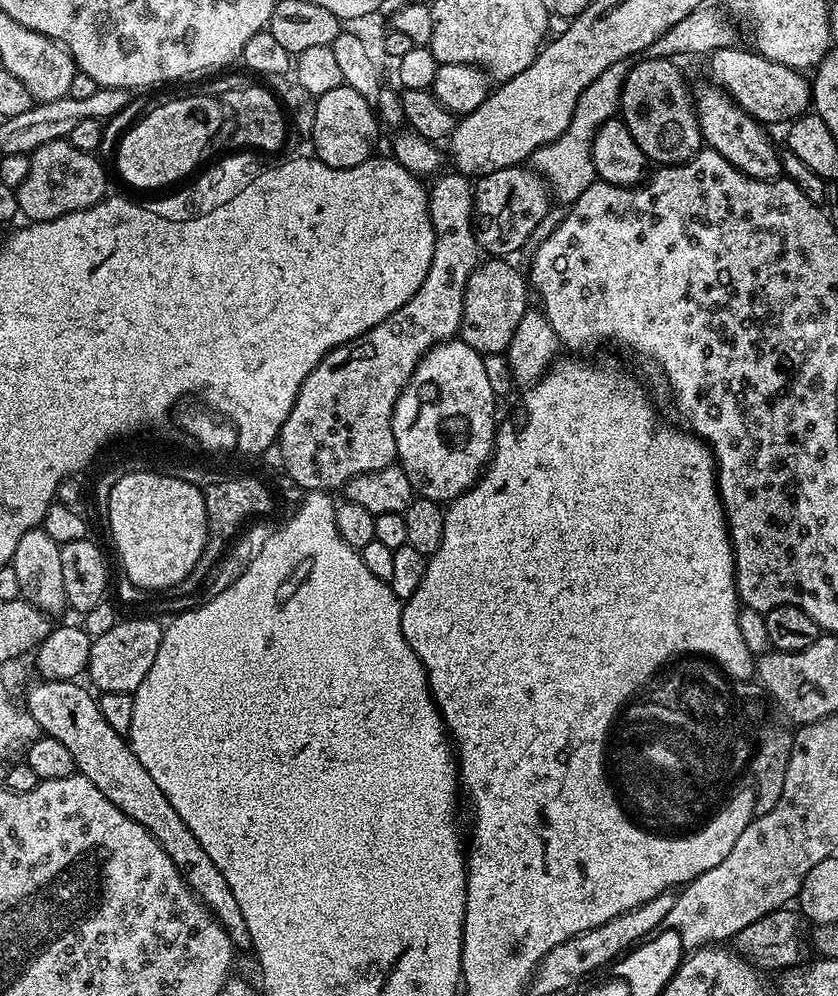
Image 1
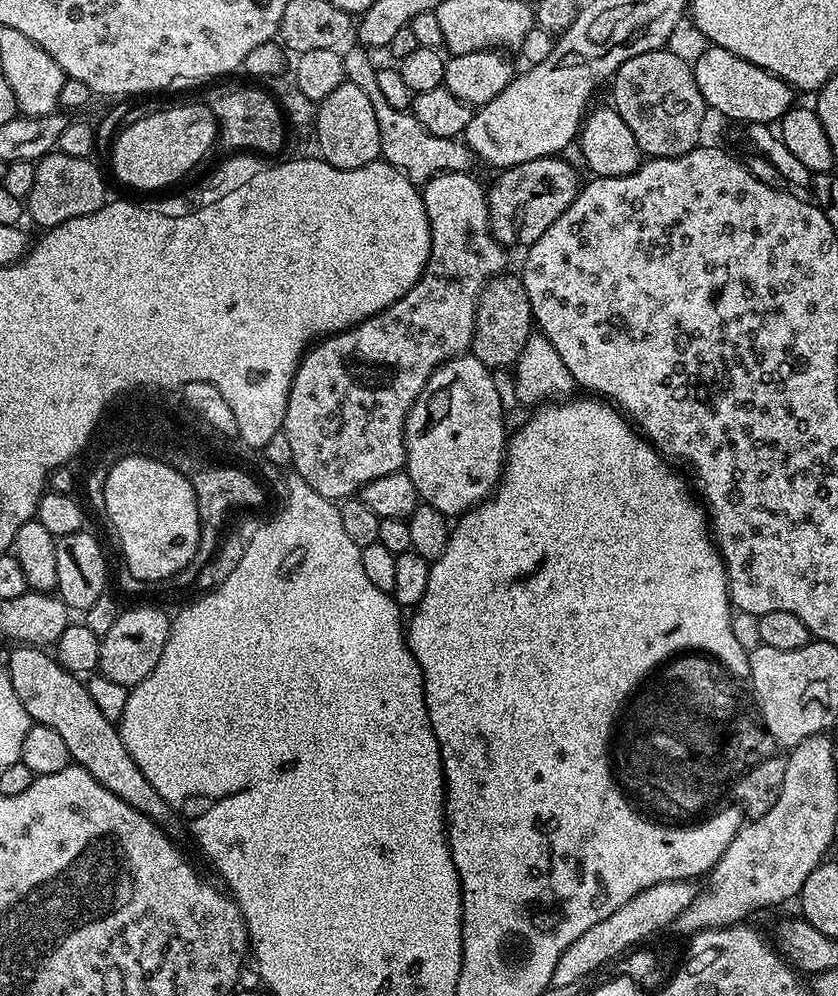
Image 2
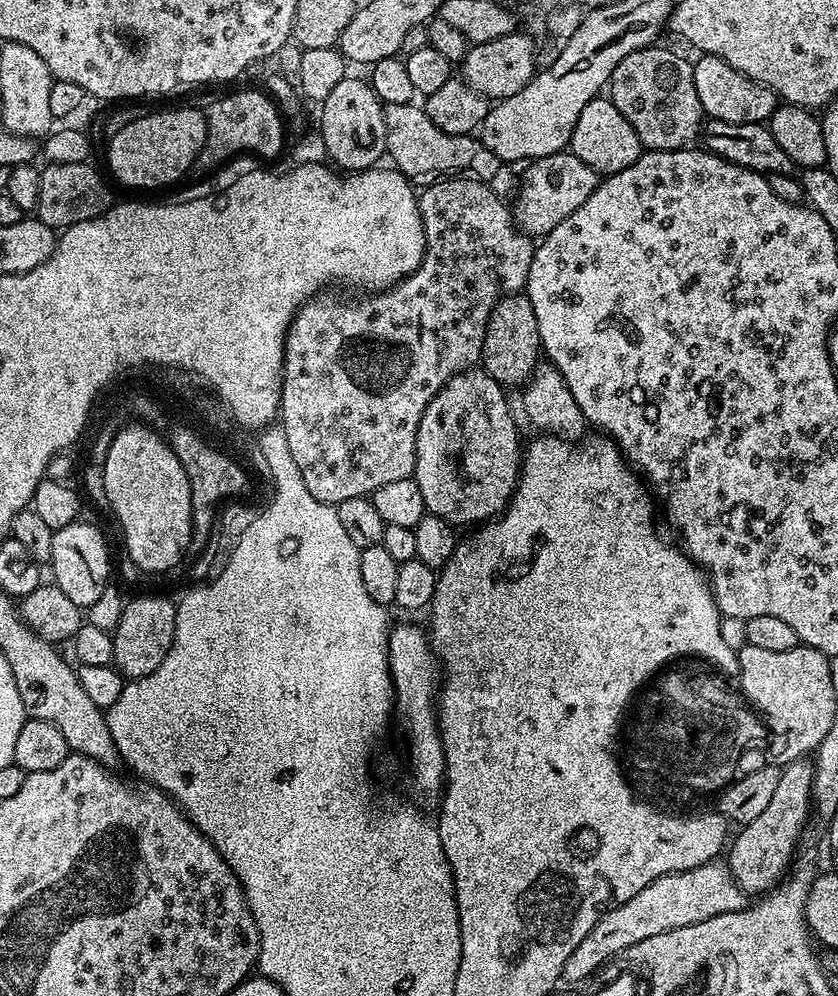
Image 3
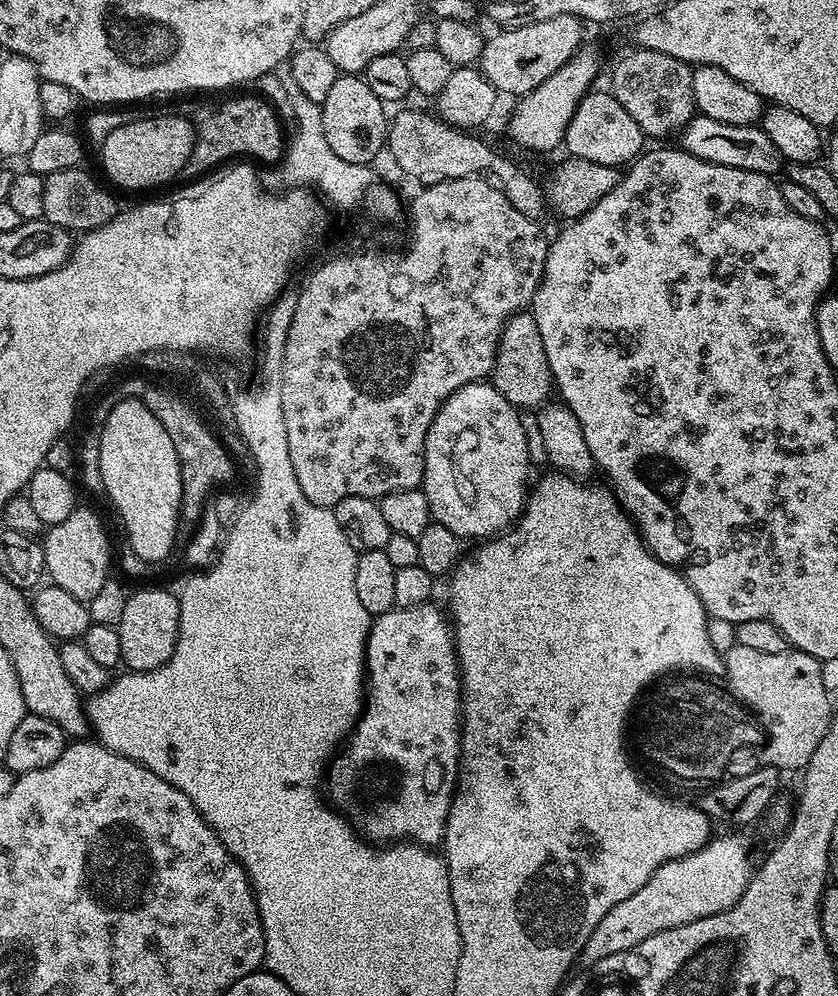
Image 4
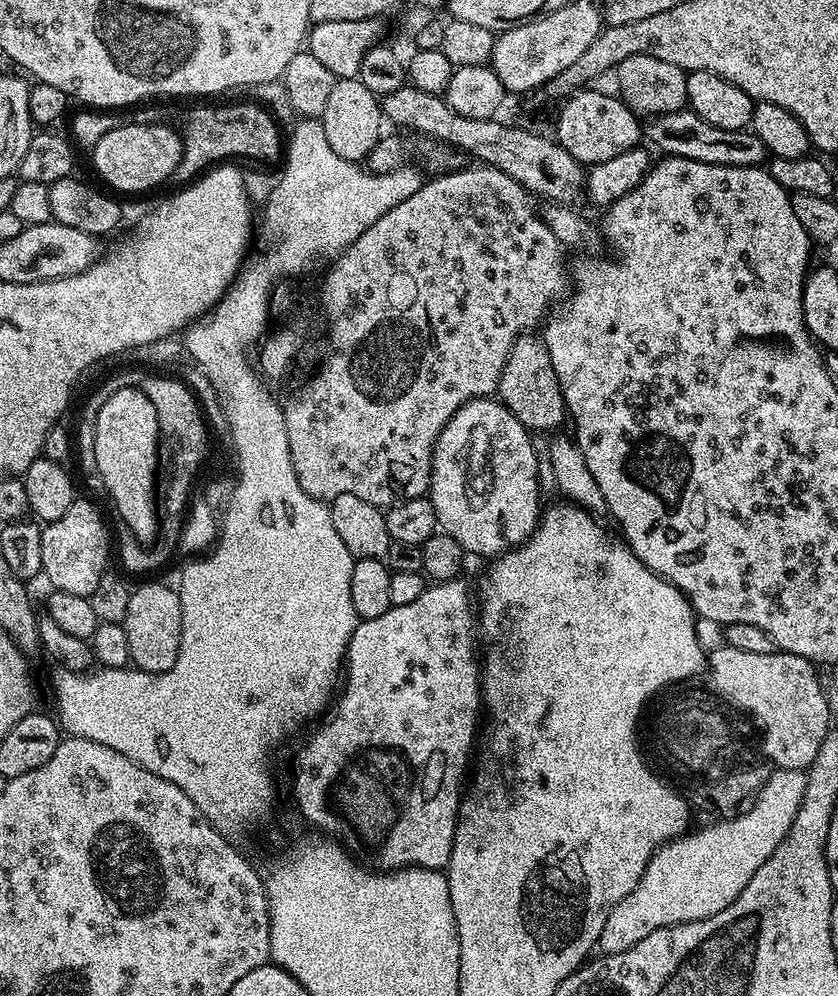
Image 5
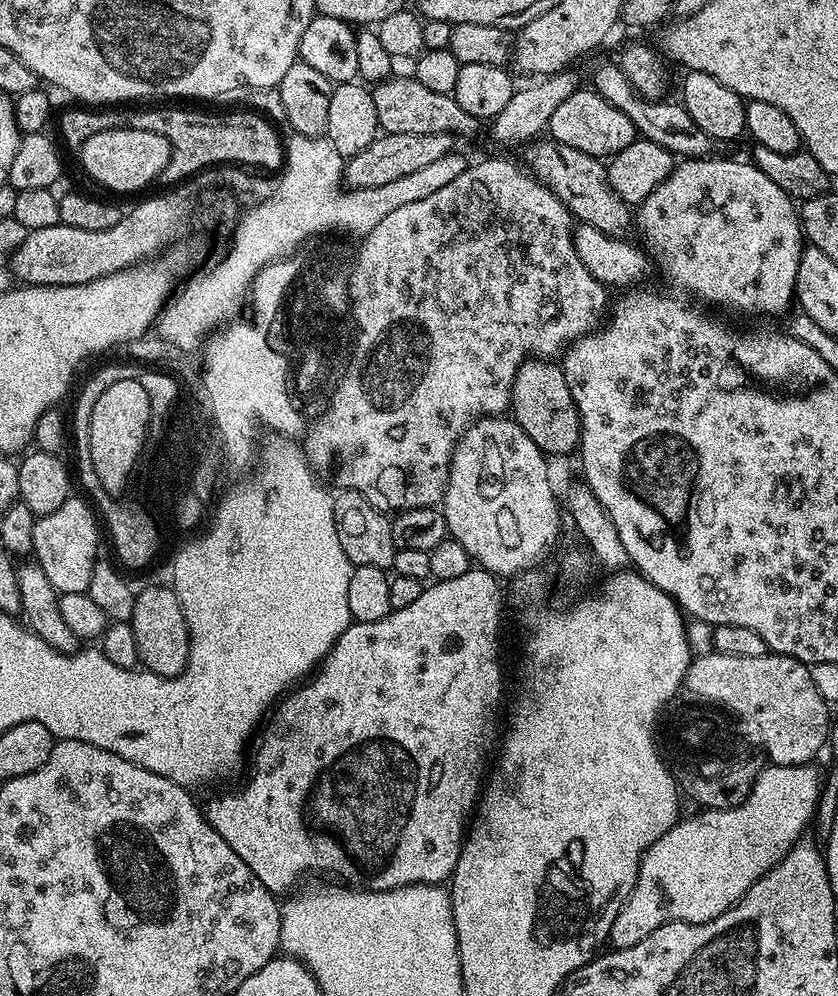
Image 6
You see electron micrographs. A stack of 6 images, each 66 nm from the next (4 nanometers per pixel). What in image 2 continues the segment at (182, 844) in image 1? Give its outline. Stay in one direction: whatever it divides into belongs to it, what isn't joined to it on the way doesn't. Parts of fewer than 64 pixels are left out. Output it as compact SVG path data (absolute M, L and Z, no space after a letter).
M16 646L11 650L13 652L9 654L8 661L6 661L8 676L12 680L14 694L18 694L18 702L22 702L22 706L26 706L28 717L33 722L42 726L50 726L50 730L57 732L65 740L66 750L70 750L71 763L79 764L91 776L98 778L98 782L102 782L102 786L106 786L106 790L110 790L110 794L118 794L118 798L122 798L122 802L134 806L136 810L146 814L157 824L167 825L167 820L173 819L174 816L172 807L160 797L158 790L154 790L154 786L150 786L150 782L146 782L146 774L142 774L142 770L138 770L138 762L134 762L134 758L130 758L130 750L126 750L126 746L122 742L119 727L113 721L108 720L106 714L102 714L102 710L98 710L98 706L94 706L94 698L90 698L85 681L79 675L63 668L55 655L48 653L47 656L44 653L47 651L43 647Z

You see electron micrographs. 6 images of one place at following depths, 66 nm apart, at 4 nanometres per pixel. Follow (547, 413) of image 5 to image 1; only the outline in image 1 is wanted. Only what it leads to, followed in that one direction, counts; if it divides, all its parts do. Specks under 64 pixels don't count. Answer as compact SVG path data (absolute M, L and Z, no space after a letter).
M488 258L477 264L466 282L464 323L458 333L459 339L465 340L475 352L504 354L524 312L530 308L528 292L530 296L530 284L525 273L523 276L507 259Z

